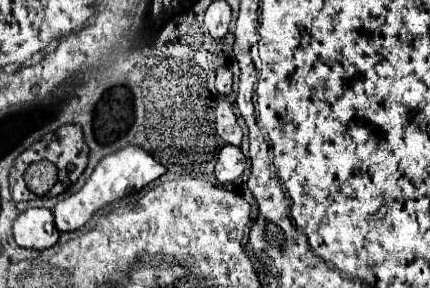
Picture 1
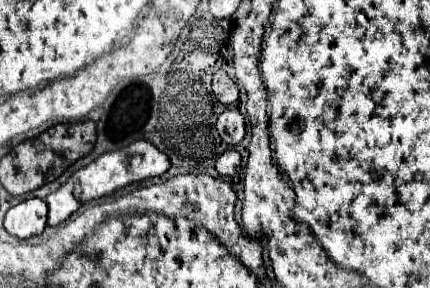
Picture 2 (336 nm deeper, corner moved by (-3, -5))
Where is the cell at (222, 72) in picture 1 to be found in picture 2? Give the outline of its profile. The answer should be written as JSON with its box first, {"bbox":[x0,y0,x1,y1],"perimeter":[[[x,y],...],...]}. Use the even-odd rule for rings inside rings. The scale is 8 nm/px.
{"bbox":[212,70,238,106],"perimeter":[[[218,70],[214,74],[214,80],[212,80],[212,90],[216,94],[216,98],[224,104],[224,106],[230,106],[238,100],[238,86],[234,84],[234,80],[224,72],[224,70]]]}

